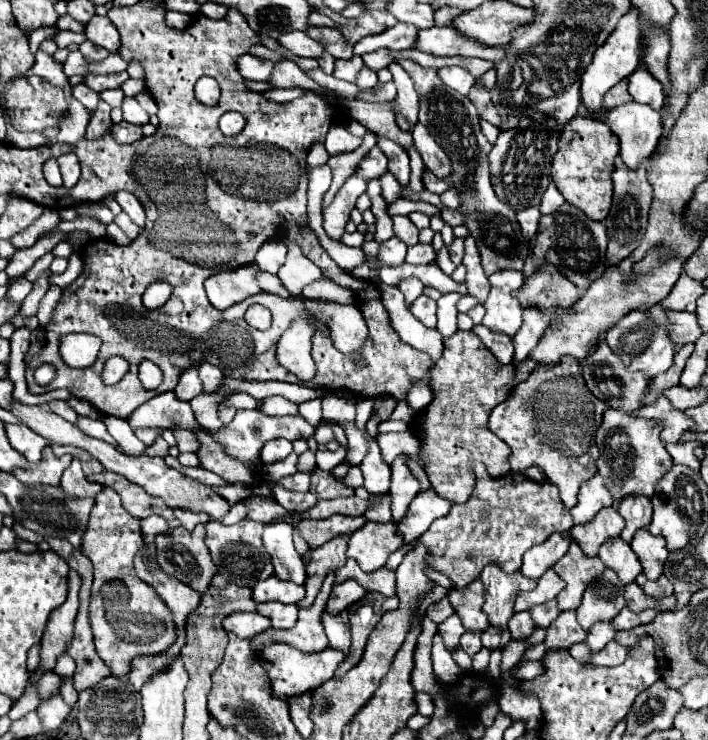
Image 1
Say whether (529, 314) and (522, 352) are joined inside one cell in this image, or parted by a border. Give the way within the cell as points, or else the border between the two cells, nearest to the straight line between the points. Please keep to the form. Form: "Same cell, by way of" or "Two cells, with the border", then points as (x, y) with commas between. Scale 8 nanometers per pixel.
Same cell, by way of (525, 333)

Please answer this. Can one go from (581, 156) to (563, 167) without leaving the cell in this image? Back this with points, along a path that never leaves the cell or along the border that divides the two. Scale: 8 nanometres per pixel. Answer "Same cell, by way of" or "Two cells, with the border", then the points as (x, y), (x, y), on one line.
Same cell, by way of (572, 166)

